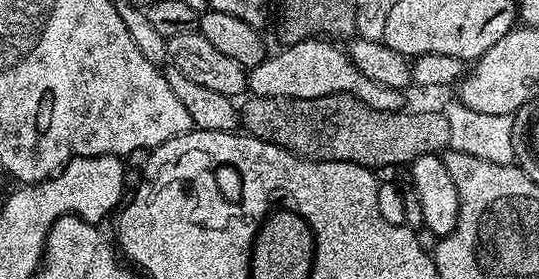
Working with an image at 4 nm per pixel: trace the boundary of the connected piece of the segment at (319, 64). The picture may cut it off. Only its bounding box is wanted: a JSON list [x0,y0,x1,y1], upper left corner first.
[248,39,403,112]

